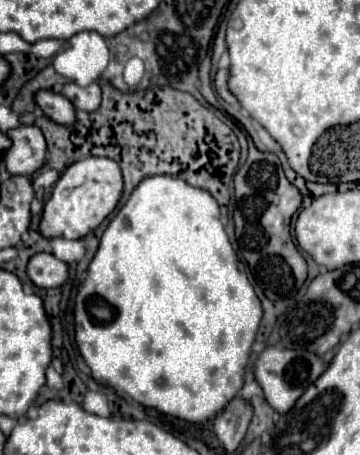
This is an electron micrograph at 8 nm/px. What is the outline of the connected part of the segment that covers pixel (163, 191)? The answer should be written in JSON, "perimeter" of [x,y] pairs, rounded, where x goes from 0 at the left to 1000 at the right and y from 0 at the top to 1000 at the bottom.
{"perimeter":[[[442,385],[442,389],[408,389],[386,402],[386,411],[364,424],[358,442],[331,459],[331,468],[319,473],[319,481],[303,490],[297,508],[286,512],[275,547],[242,591],[242,618],[219,631],[219,644],[208,653],[208,749],[264,837],[308,846],[319,859],[347,864],[353,873],[364,873],[375,886],[397,895],[436,899],[458,912],[475,912],[475,916],[492,916],[525,930],[569,930],[592,912],[619,908],[625,895],[653,873],[669,868],[669,855],[681,842],[681,807],[697,785],[697,758],[708,749],[725,697],[731,697],[725,662],[714,657],[686,613],[681,582],[658,569],[631,525],[603,442],[575,420],[531,411],[503,393]]]}

